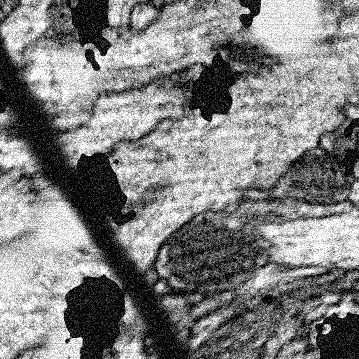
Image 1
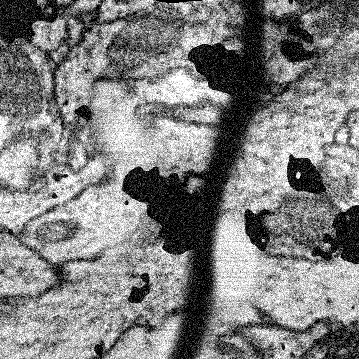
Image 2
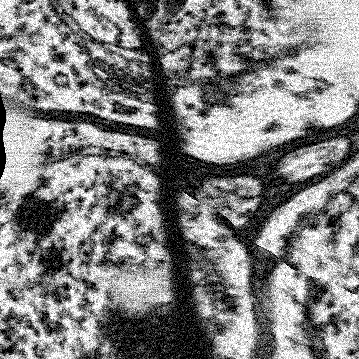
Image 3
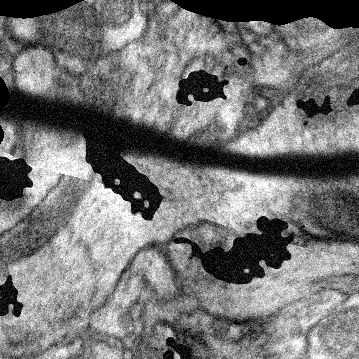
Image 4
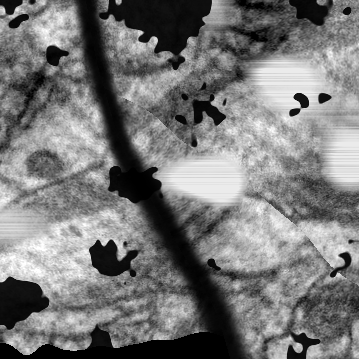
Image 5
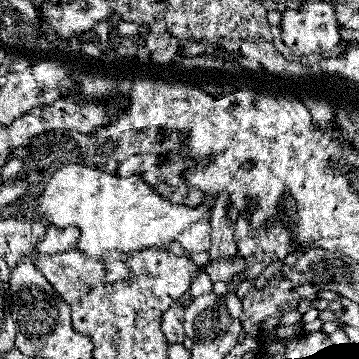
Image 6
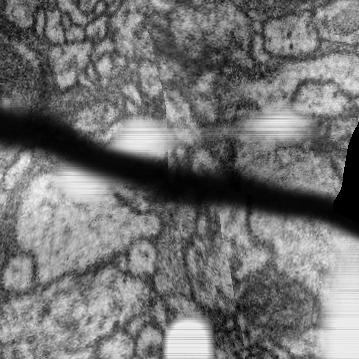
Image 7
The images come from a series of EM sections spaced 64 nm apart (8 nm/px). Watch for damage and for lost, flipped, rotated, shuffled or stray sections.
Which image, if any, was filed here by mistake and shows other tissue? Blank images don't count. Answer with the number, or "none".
3

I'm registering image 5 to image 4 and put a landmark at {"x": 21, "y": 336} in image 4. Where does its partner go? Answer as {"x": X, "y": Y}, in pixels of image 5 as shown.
{"x": 82, "y": 289}

